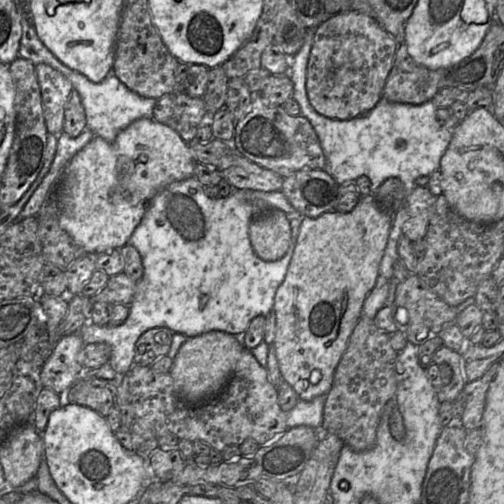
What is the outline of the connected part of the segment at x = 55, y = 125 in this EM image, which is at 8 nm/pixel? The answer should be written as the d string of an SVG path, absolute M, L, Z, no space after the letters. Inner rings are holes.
M37 64L35 70L47 131L58 136L63 132L64 111L73 90L72 84L61 72L47 64Z

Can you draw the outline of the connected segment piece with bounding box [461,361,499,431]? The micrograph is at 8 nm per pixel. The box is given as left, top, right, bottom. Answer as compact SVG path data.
M499 361L493 363L485 374L463 387L464 410L462 414L462 427L467 430L479 429L485 408L486 394L499 368Z

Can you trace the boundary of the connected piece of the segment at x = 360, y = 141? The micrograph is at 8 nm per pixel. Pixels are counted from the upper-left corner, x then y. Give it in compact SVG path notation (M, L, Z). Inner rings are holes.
M306 29L304 43L300 50L293 55L294 64L290 68L289 75L286 75L293 82L292 98L299 104L301 114L312 125L320 141L326 165L326 171L338 185L345 182L354 182L359 176L365 175L370 180L371 193L375 193L380 184L387 178L399 178L404 186L404 198L411 193L415 187L415 180L420 176L429 176L432 172L439 170L440 160L446 151L452 135L448 132L436 117L438 107L432 100L420 105L394 103L381 97L377 105L368 112L352 119L339 120L325 117L312 107L306 92L307 65L314 42L316 29Z

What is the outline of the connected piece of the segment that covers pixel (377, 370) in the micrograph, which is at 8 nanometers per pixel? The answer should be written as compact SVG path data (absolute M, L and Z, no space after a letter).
M360 317L354 327L346 350L335 370L333 383L323 409L322 429L335 434L354 451L371 449L384 405L395 397L396 352L390 344L390 333L377 328L373 319Z

